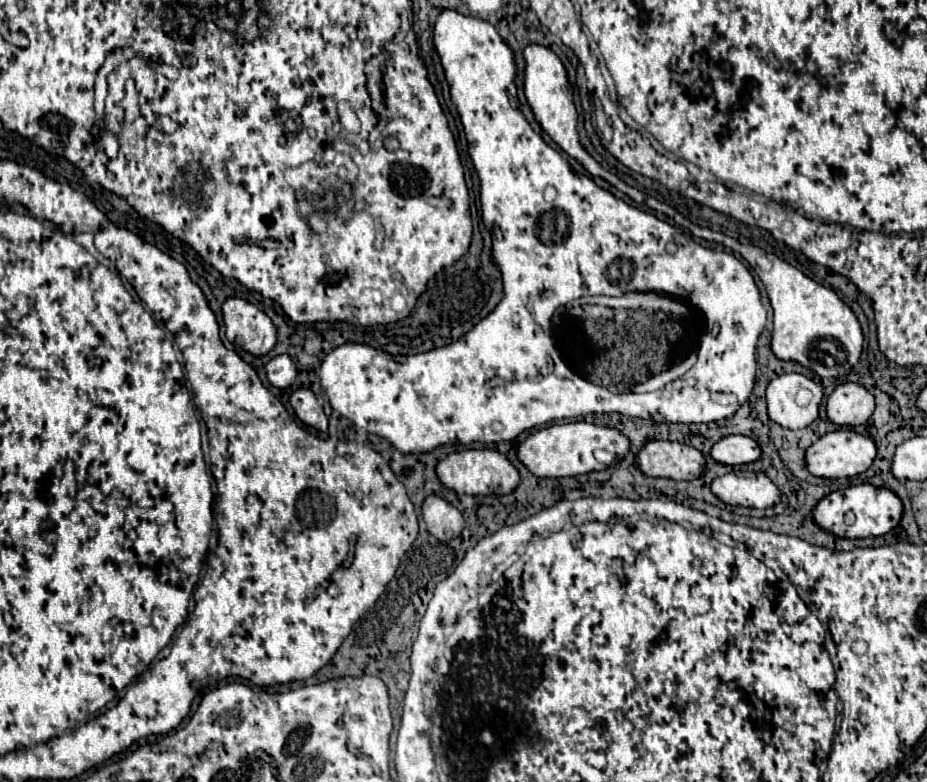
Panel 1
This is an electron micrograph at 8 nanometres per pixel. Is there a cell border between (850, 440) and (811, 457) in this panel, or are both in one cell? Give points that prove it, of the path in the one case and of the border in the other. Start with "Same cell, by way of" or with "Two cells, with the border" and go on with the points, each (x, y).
Same cell, by way of (853, 445)

